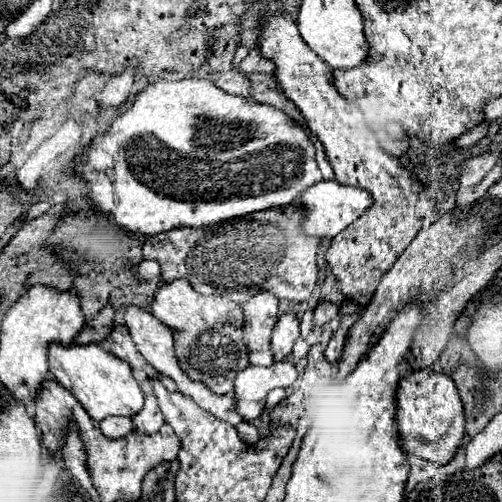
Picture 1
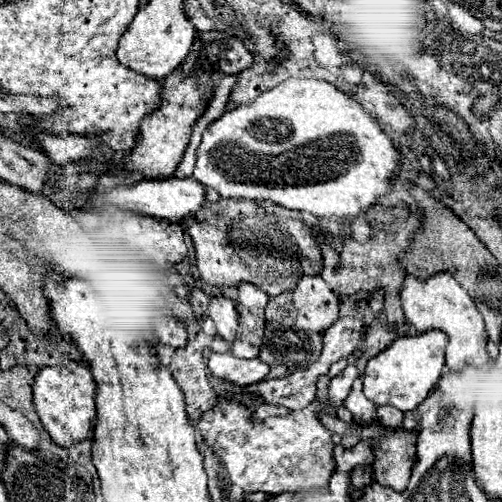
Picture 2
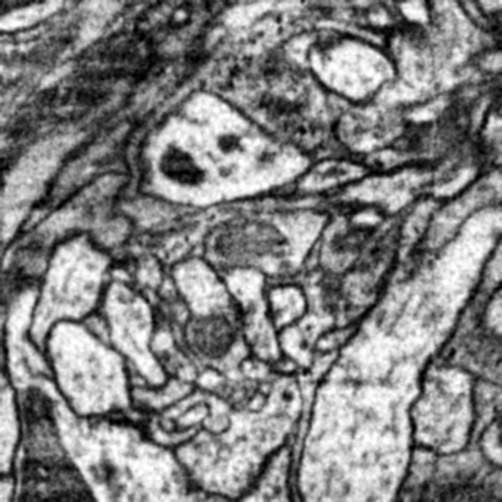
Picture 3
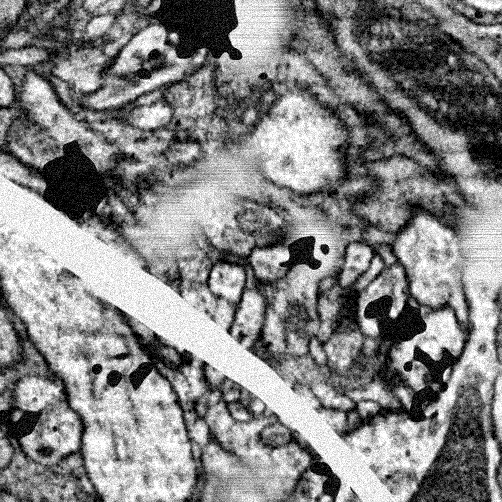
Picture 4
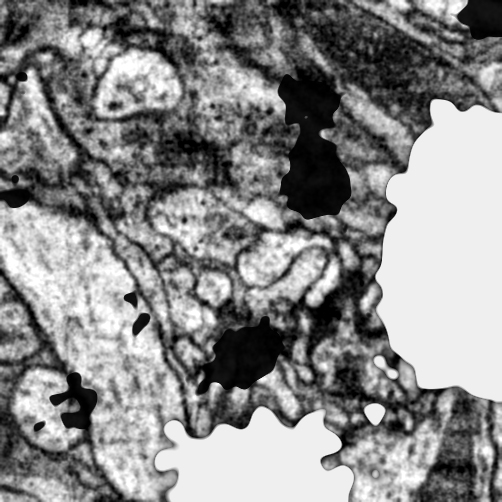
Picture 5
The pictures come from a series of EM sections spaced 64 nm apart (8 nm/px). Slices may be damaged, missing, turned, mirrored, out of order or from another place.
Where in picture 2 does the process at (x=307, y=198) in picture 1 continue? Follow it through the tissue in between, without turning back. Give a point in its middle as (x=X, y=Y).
(x=167, y=200)

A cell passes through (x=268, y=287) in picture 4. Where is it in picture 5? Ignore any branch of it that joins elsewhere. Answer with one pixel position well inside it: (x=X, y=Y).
(x=274, y=305)

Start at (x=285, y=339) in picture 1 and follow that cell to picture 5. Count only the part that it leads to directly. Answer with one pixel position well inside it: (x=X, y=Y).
(x=214, y=288)

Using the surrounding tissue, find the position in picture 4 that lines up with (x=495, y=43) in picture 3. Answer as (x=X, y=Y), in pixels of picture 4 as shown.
(x=10, y=38)

